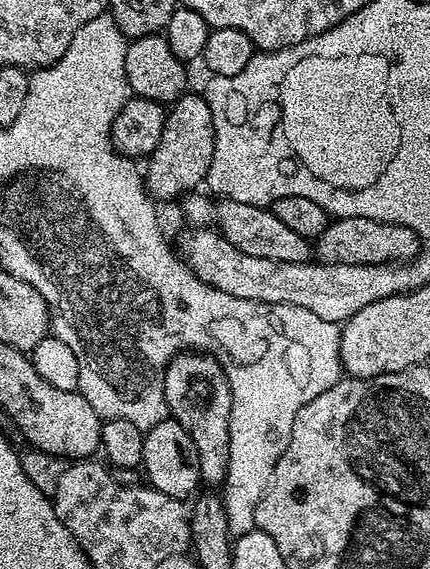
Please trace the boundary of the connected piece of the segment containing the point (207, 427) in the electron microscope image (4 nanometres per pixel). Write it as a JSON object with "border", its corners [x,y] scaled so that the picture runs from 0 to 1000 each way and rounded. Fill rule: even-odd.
{"border":[[[474,619],[409,622],[384,649],[384,712],[409,742],[426,745],[435,766],[453,773],[470,849],[488,847],[495,852],[488,856],[512,856],[533,821],[533,733],[542,722],[542,691],[528,675],[514,638]]]}

